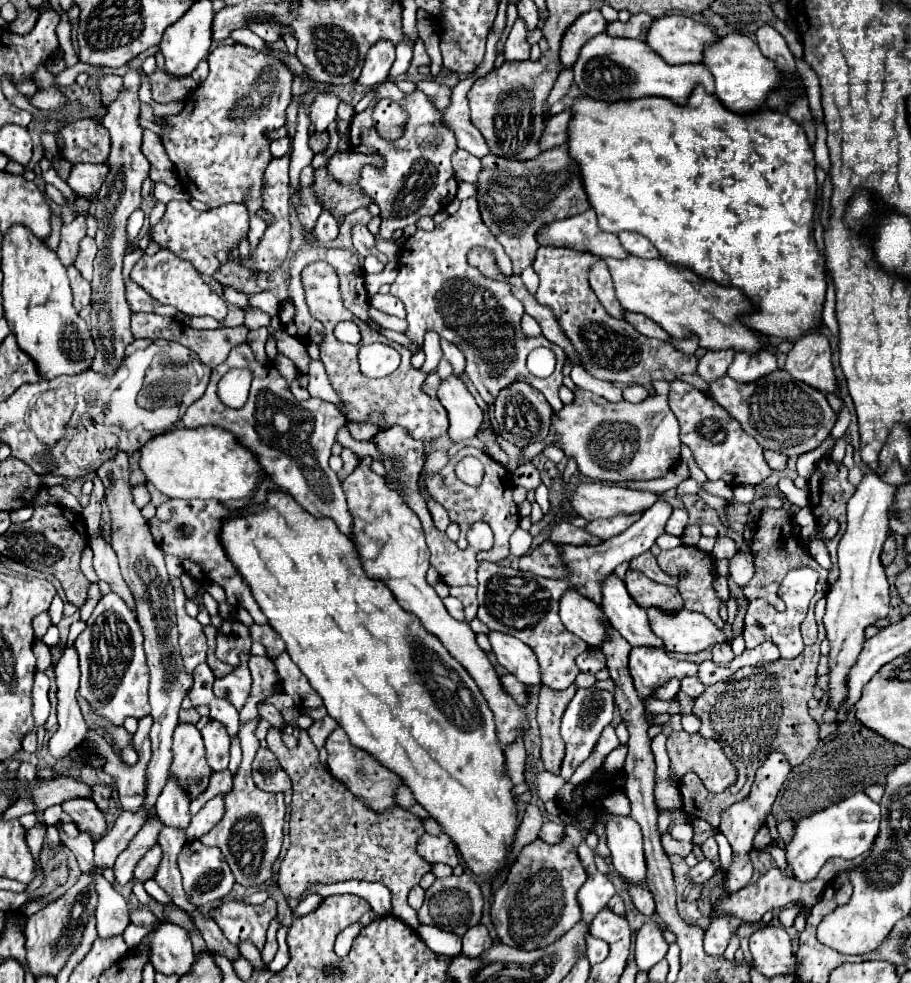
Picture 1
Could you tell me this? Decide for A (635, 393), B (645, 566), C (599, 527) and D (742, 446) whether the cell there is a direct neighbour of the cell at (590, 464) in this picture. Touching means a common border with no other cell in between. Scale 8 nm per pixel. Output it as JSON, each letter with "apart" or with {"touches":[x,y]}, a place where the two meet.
{"A":{"touches":[637,402]},"B":"apart","C":"apart","D":{"touches":[675,417]}}

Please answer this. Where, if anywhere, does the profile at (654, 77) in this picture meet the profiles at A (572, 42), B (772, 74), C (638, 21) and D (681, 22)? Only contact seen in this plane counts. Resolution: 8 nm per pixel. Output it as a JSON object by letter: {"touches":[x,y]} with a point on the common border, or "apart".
{"A":{"touches":[583,44]},"B":{"touches":[711,75]},"C":{"touches":[623,37]},"D":{"touches":[666,61]}}

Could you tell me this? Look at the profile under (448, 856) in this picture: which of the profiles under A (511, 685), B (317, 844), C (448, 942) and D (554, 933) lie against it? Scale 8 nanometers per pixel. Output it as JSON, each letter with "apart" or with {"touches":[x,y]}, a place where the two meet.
{"A":"apart","B":{"touches":[419,853]},"C":"apart","D":"apart"}

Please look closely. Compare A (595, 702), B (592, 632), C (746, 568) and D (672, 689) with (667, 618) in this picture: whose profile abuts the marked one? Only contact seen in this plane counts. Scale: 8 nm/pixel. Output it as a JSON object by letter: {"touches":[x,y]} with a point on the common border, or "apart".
{"A":"apart","B":"apart","C":"apart","D":"apart"}

